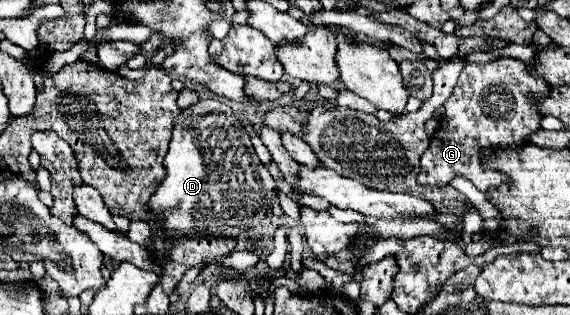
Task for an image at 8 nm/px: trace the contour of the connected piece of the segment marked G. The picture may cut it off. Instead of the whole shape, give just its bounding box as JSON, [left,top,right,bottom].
[418,56,550,192]

